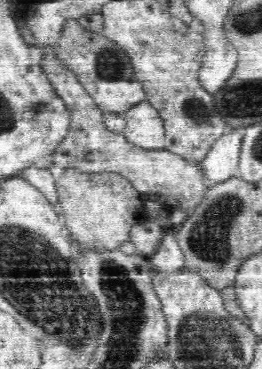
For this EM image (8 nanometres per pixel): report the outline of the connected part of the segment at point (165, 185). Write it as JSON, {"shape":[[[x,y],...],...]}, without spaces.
{"shape":[[[43,46],[41,50],[43,59],[40,67],[71,111],[71,130],[51,154],[52,170],[56,173],[75,170],[83,174],[116,172],[129,179],[142,194],[151,191],[163,193],[167,195],[171,209],[182,206],[188,214],[191,213],[209,185],[200,171],[199,164],[188,163],[183,157],[171,154],[165,148],[143,148],[127,139],[123,131],[116,133],[109,130],[103,122],[103,111],[86,92],[77,73],[70,68],[65,59],[59,57],[57,46]]]}

